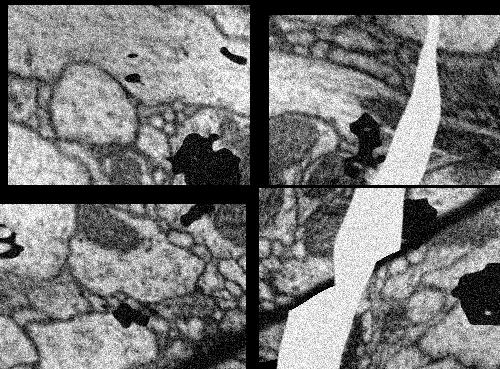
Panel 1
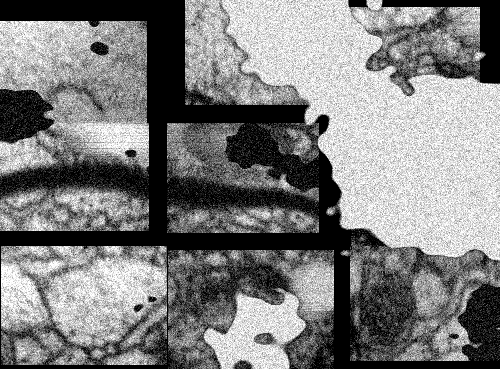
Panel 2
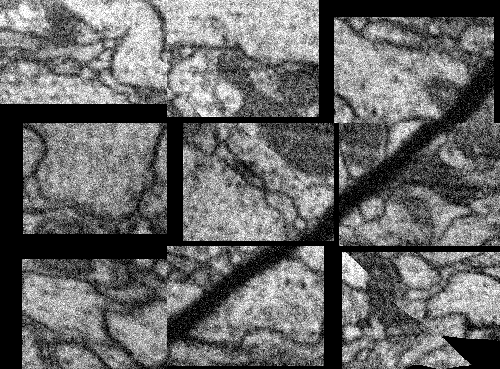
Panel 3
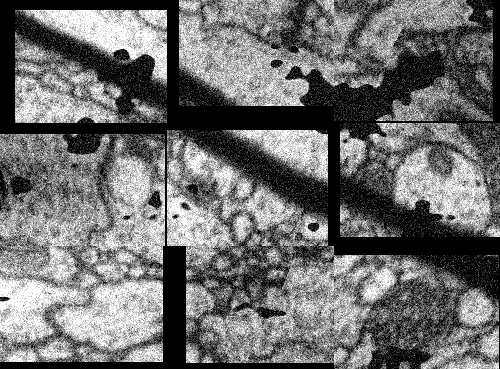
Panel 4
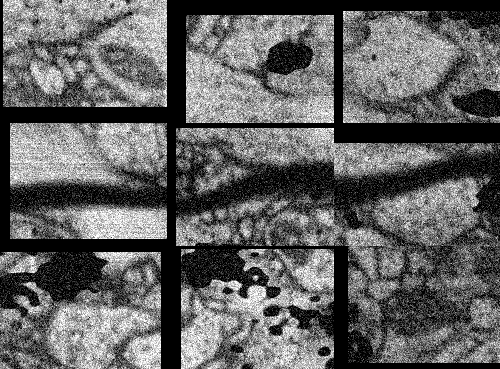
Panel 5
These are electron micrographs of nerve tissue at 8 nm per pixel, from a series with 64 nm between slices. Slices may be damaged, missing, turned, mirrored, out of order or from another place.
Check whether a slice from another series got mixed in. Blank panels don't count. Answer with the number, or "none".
none

